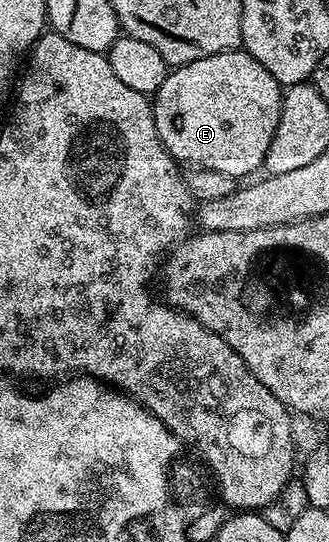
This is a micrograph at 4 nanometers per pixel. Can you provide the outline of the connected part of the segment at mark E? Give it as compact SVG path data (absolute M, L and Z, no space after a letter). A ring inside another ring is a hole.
M245 49L204 56L187 66L173 67L157 94L153 95L156 132L175 163L191 162L191 167L224 172L235 180L242 180L245 174L263 169L268 144L272 144L276 124L280 124L283 93L283 87L278 85L272 72L268 72L268 68L264 68L264 64L257 62Z

